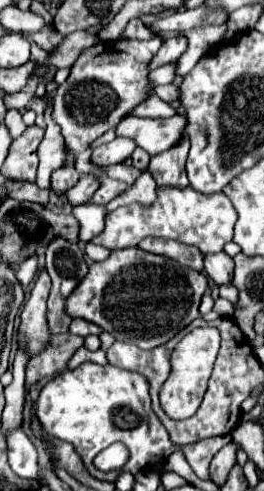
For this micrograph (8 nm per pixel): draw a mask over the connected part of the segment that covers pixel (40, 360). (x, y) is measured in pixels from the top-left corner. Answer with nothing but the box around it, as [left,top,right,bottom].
[25,333,83,394]

